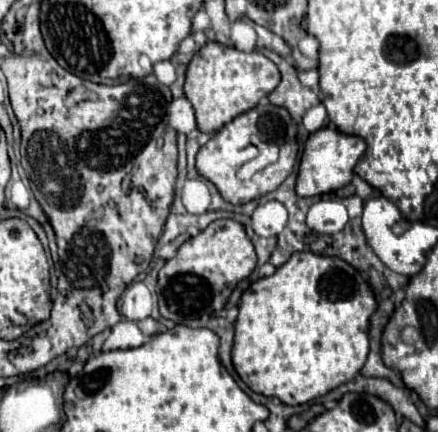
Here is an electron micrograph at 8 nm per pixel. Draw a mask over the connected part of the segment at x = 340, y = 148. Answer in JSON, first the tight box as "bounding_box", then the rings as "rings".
{"bounding_box":[297,127,367,197],"rings":[[[323,127],[323,129],[311,133],[305,143],[301,165],[299,165],[297,195],[313,197],[313,195],[323,195],[323,193],[333,193],[345,185],[349,185],[353,179],[353,167],[359,161],[359,157],[365,153],[365,149],[367,149],[367,145],[361,137],[345,135],[331,127]]]}

